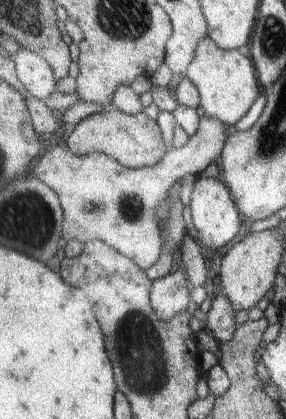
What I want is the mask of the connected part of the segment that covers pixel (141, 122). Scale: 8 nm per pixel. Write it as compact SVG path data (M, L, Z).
M113 107L83 119L68 135L66 141L77 155L106 153L131 169L154 167L155 164L163 162L169 151L158 120L152 120L144 111L130 114Z

